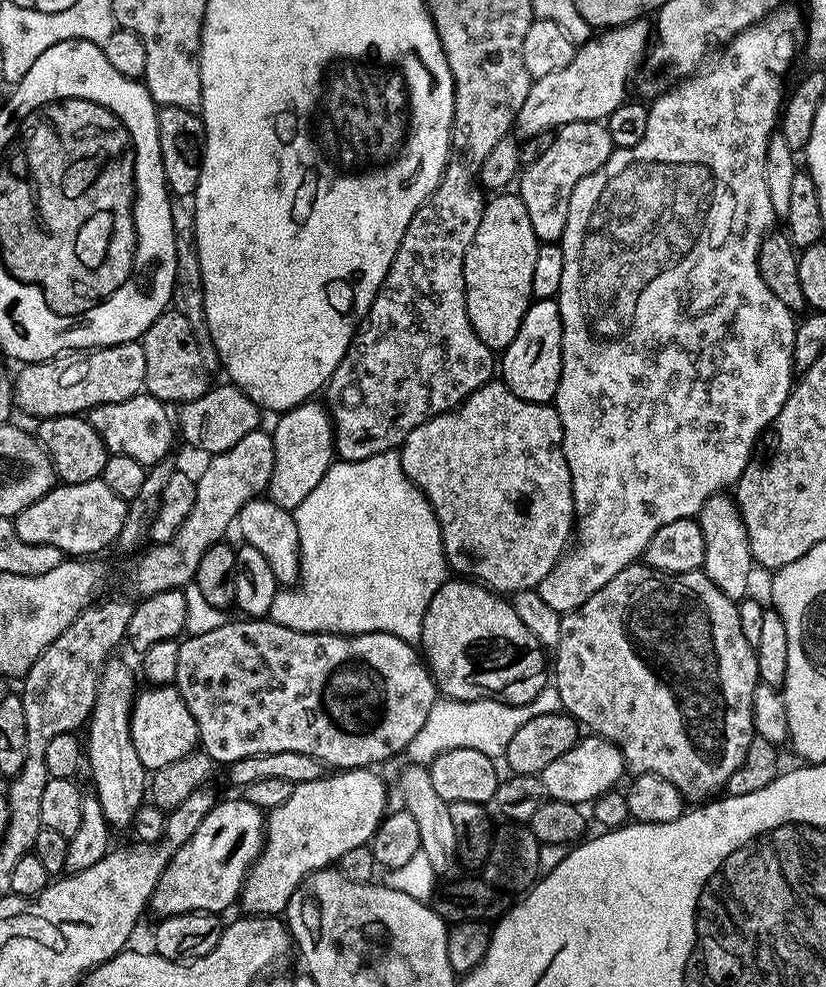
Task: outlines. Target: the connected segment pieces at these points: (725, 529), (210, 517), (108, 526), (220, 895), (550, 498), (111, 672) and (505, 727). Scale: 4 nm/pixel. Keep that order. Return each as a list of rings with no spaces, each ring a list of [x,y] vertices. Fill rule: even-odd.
[[[728,494],[712,496],[702,506],[698,519],[702,538],[706,538],[706,558],[702,571],[708,575],[710,582],[714,582],[714,586],[718,586],[718,590],[722,590],[722,594],[737,602],[745,599],[746,581],[754,561],[746,526],[736,509],[735,499]]]
[[[257,430],[246,434],[246,438],[241,438],[237,444],[230,446],[230,450],[211,457],[207,462],[209,464],[201,470],[200,476],[195,477],[194,507],[186,516],[186,522],[178,534],[174,534],[170,542],[152,544],[139,553],[141,556],[132,568],[132,588],[137,592],[137,597],[153,596],[162,590],[183,589],[195,581],[202,554],[206,554],[210,546],[221,543],[227,537],[224,535],[227,534],[228,527],[231,529],[235,525],[236,517],[246,502],[267,493],[270,474],[274,474],[276,465],[272,433]]]
[[[102,479],[53,486],[38,502],[30,502],[26,510],[14,517],[18,538],[38,546],[54,546],[68,558],[92,558],[103,548],[115,545],[126,522],[129,501],[114,494]]]
[[[243,798],[221,799],[202,818],[194,838],[170,858],[152,895],[151,911],[156,911],[160,918],[187,912],[224,914],[232,903],[239,901],[244,878],[264,849],[265,831],[266,816],[261,809],[250,806]]]
[[[489,382],[478,390],[474,390],[474,394],[467,396],[451,412],[443,412],[440,416],[430,418],[422,426],[410,430],[410,434],[400,445],[398,451],[402,470],[406,470],[406,478],[410,478],[410,482],[414,482],[414,486],[423,490],[425,498],[430,502],[434,514],[438,518],[448,566],[457,577],[475,580],[476,583],[483,584],[485,588],[491,588],[497,594],[515,594],[535,589],[542,582],[542,578],[546,578],[546,574],[550,574],[550,570],[554,570],[554,566],[560,561],[560,557],[564,555],[573,539],[576,511],[572,493],[572,475],[566,466],[564,457],[562,422],[552,404],[526,402],[513,394],[507,384]]]
[[[117,658],[109,659],[104,669],[100,671],[100,685],[96,701],[92,707],[92,715],[86,726],[88,740],[86,736],[86,768],[92,771],[92,782],[96,786],[94,795],[102,806],[102,814],[106,822],[113,829],[124,828],[133,823],[138,814],[138,810],[146,803],[146,789],[150,784],[150,776],[138,759],[138,750],[134,750],[132,741],[132,702],[138,695],[136,680],[132,677],[132,672]]]
[[[545,686],[529,704],[503,704],[501,700],[480,700],[480,708],[448,708],[443,702],[438,702],[426,714],[426,722],[422,722],[422,730],[414,734],[408,743],[406,756],[413,765],[427,766],[438,754],[446,750],[469,748],[482,750],[482,754],[495,757],[498,752],[496,740],[507,742],[514,730],[522,724],[530,722],[538,714],[554,714],[561,711],[558,690],[555,686]]]

